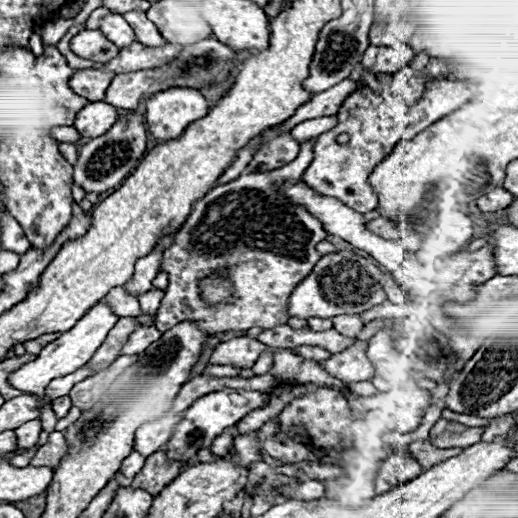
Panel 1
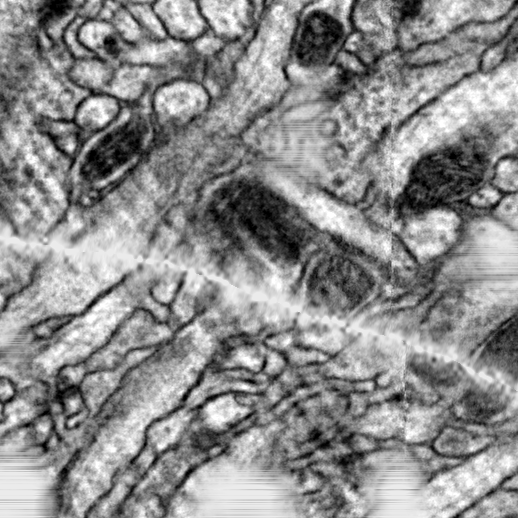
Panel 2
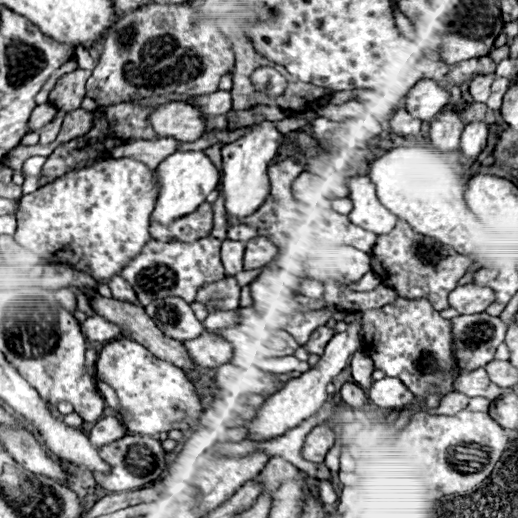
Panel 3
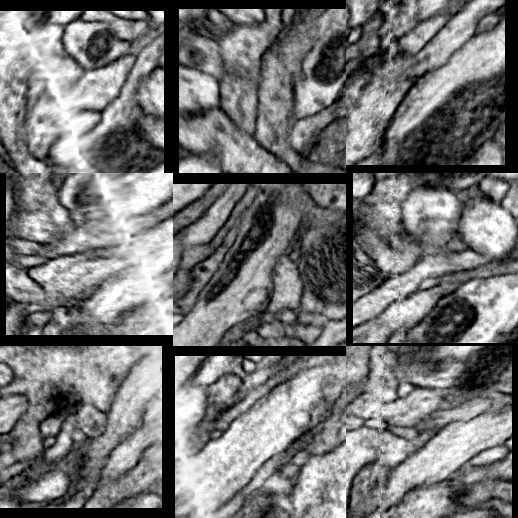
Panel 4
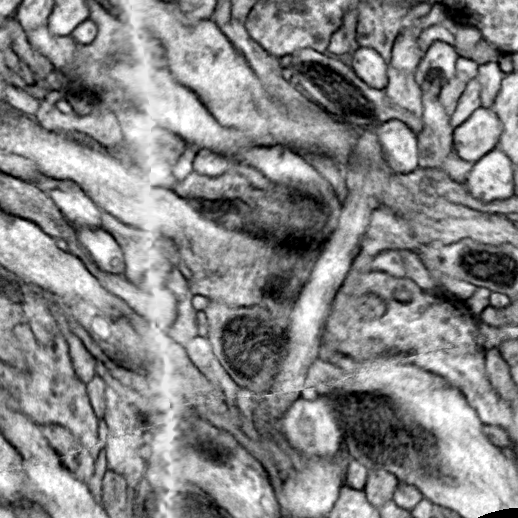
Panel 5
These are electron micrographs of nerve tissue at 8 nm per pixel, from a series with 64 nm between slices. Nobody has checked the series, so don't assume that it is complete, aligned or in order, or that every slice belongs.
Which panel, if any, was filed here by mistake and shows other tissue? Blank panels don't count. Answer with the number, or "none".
3

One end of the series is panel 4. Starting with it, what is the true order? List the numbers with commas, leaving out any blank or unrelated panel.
4, 5, 2, 1

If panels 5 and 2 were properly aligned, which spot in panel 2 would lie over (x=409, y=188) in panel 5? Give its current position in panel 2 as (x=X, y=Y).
(x=225, y=97)

